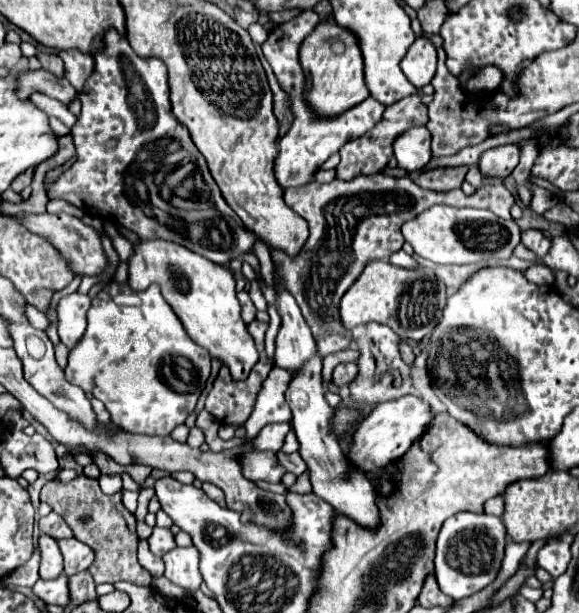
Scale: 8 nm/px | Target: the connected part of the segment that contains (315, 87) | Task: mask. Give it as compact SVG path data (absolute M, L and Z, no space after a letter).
M333 17L321 19L301 45L301 67L307 77L305 97L319 115L339 115L369 97L363 75L363 55L353 31L337 25Z

